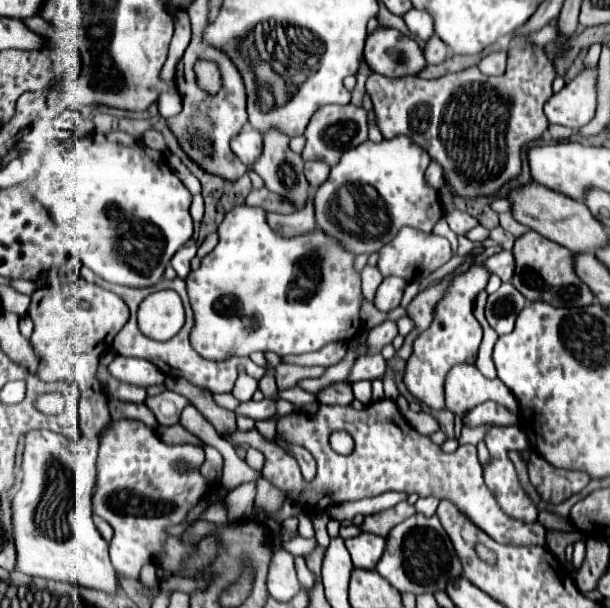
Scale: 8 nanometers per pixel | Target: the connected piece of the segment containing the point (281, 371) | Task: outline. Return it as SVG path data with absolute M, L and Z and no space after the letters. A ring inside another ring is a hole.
M277 365L275 369L275 379L277 379L277 387L279 389L289 389L293 387L299 379L307 379L307 377L321 377L325 373L323 367L295 367L295 365Z

